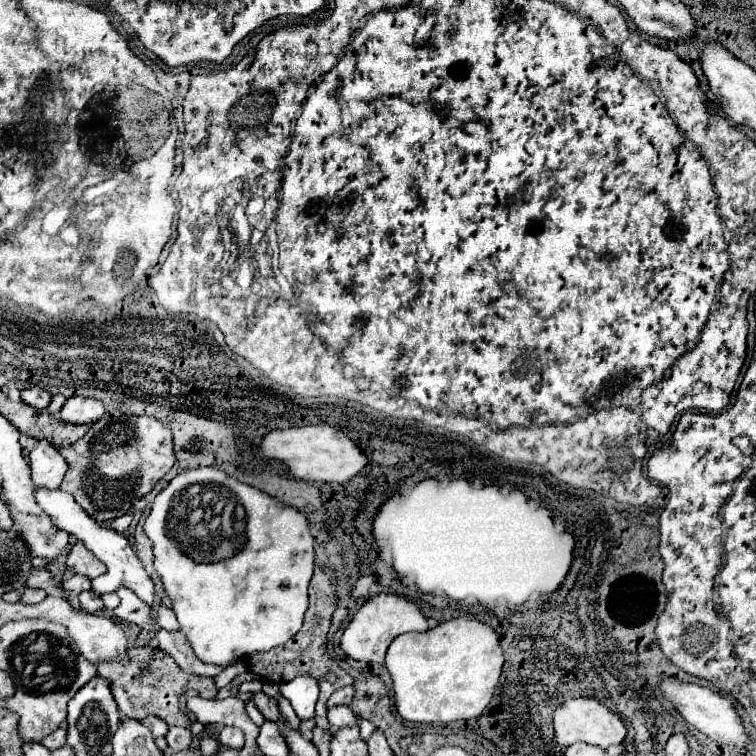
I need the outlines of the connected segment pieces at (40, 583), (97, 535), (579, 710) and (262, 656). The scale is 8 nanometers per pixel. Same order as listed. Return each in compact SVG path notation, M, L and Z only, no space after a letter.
M33 567L33 571L29 573L27 581L25 581L25 587L37 587L37 589L45 589L47 595L53 595L53 597L69 597L69 593L61 587L61 583L55 581L55 577L51 575L51 571L43 569L43 567Z
M35 489L35 497L37 497L39 507L51 517L51 521L53 521L59 529L63 529L63 531L67 531L69 535L73 535L73 537L77 537L79 541L83 541L85 547L87 547L97 559L101 559L101 561L107 565L107 573L91 581L91 587L93 587L99 595L111 593L111 591L115 591L115 589L119 589L119 587L123 585L123 587L131 589L131 591L133 591L141 601L145 601L147 605L153 605L153 603L155 603L155 585L153 585L151 577L147 575L147 571L143 569L143 565L141 565L139 557L135 555L133 547L129 545L129 541L127 541L121 533L111 531L111 529L107 529L105 525L99 525L99 523L97 523L95 519L91 519L89 515L85 515L85 511L75 503L73 495L61 491L61 489L57 489L57 491Z
M569 699L561 707L553 711L553 729L555 729L555 743L559 747L571 747L575 743L589 743L597 747L611 747L611 745L621 745L627 729L625 723L621 721L619 715L609 711L605 705L601 705L597 699Z
M315 567L315 575L309 583L309 607L305 611L305 623L301 627L301 631L291 637L285 645L279 645L271 651L265 651L265 653L253 653L247 657L247 667L261 675L263 679L267 681L273 681L273 683L285 683L285 681L291 681L299 675L313 675L313 677L323 677L325 673L335 673L337 675L337 681L335 683L327 683L325 679L319 679L319 689L321 689L321 695L319 695L319 701L317 701L317 711L315 711L315 723L325 729L325 731L331 731L331 725L327 721L327 699L331 697L331 693L339 687L345 687L345 685L351 685L353 679L329 657L327 653L327 631L329 631L329 625L331 625L331 613L335 611L335 589L333 589L333 575L331 573L325 573L321 571L319 567Z

